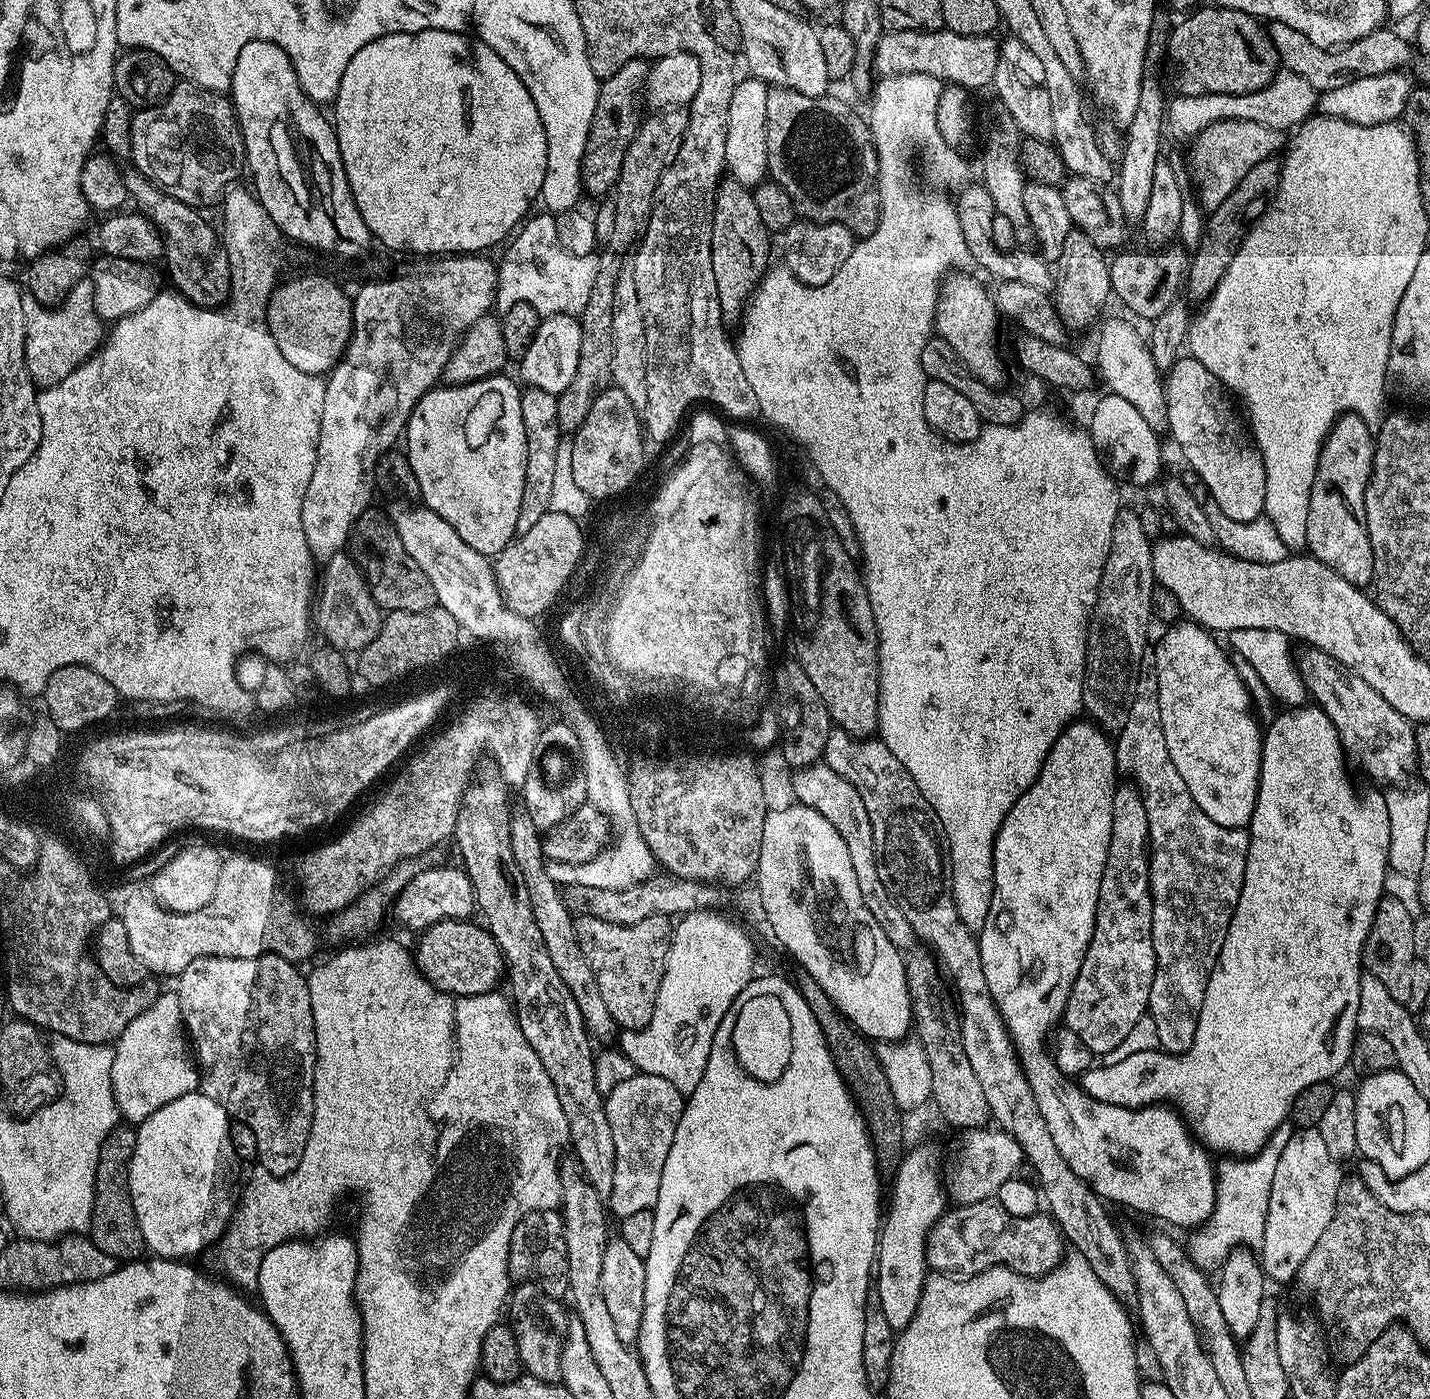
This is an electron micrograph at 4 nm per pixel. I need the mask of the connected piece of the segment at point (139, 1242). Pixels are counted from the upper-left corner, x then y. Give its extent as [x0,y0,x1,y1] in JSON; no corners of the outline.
[90,1122,146,1262]

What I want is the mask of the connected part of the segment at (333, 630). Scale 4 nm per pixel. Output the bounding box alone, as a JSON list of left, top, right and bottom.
[314,551,382,654]

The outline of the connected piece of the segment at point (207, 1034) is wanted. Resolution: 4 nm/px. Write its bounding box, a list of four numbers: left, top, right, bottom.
[174,956,316,1176]

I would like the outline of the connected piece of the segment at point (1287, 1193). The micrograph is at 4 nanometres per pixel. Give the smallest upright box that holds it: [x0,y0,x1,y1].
[1260,1129,1344,1282]

